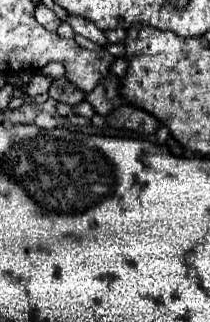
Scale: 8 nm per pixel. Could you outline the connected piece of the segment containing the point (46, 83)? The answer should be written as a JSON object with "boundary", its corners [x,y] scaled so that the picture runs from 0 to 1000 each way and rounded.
{"boundary":[[[157,227],[138,239],[138,264],[129,264],[129,289],[157,301],[157,295],[186,295],[186,289],[224,289],[233,270],[243,270],[243,239],[224,233],[195,233],[195,227]]]}

